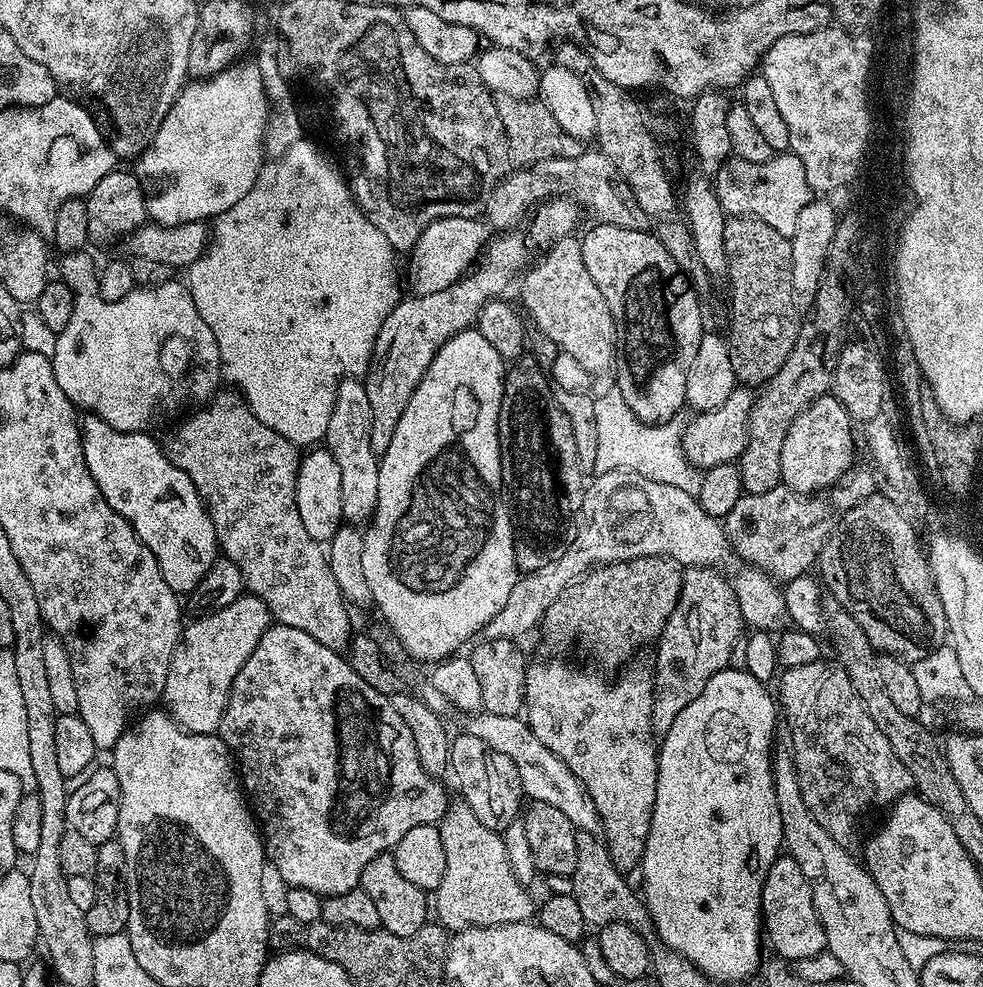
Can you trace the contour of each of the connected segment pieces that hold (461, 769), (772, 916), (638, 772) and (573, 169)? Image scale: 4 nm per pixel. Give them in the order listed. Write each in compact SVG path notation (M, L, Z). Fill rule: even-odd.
M465 732L459 733L459 735L455 735L452 739L451 762L449 764L451 775L454 774L458 780L458 786L463 795L461 797L470 806L474 814L477 815L478 822L481 822L482 826L486 826L487 829L503 833L506 826L510 826L519 819L524 802L517 767L514 766L514 762L510 761L510 758L506 757L506 754L500 754L491 749L482 739Z
M790 855L777 856L770 866L762 886L760 915L767 943L769 940L777 951L775 953L786 962L805 960L825 951L828 947L822 922L814 910L812 886L806 874L802 874L802 866L798 866L798 862L794 862L794 858Z
M564 660L529 663L524 674L526 719L530 730L534 730L534 738L538 738L546 750L558 754L558 758L562 758L568 769L584 783L584 788L600 815L600 827L608 853L616 867L625 874L631 873L631 868L641 867L654 814L658 782L658 744L654 739L650 718L654 672L649 665L647 668L644 664L636 663L629 663L613 684L588 668L575 668Z
M585 150L578 158L546 158L542 162L534 162L527 166L517 167L515 171L505 176L504 179L492 189L491 196L487 197L487 223L491 225L493 229L500 228L496 230L511 229L513 227L511 224L514 223L527 208L528 211L535 209L537 204L545 200L551 200L554 196L567 196L569 200L575 200L587 215L589 212L589 214L593 216L591 218L593 221L601 224L622 226L626 230L649 231L650 217L646 214L646 210L642 210L642 206L638 206L638 202L634 198L630 186L620 177L618 170L614 166L614 162L610 162L610 158L606 158L606 154L602 154L598 150Z

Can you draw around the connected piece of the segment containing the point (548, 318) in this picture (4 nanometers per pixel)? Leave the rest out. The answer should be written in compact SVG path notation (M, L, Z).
M575 235L564 236L547 252L548 256L523 273L519 300L523 311L530 320L532 315L533 322L540 327L537 329L574 363L581 364L588 372L604 372L607 368L609 371L616 359L616 327L602 290L594 286L594 278L590 278L590 270L582 262L580 240Z

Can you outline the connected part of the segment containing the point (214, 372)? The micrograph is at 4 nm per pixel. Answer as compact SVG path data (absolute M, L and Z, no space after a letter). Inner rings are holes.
M81 250L79 252L69 252L59 257L61 259L60 272L58 272L59 279L67 284L73 297L70 322L66 324L61 332L57 333L54 354L50 359L55 381L58 382L62 392L70 398L72 404L83 411L102 418L104 422L113 426L116 430L122 430L123 433L136 433L151 431L152 426L174 413L179 406L190 402L199 405L210 400L216 394L222 382L221 356L218 354L218 344L214 339L214 332L210 330L210 326L203 321L201 314L198 313L187 285L181 281L178 283L178 280L171 280L166 283L138 286L130 294L124 295L122 299L104 299L100 294L98 264L95 264L91 256L86 253L87 251Z

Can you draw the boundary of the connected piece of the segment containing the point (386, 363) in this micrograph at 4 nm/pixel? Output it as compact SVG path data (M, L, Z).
M514 233L491 239L471 274L455 280L446 286L446 290L434 290L434 294L425 296L412 294L409 300L408 297L401 299L394 310L390 310L386 322L382 322L382 330L378 330L372 351L372 362L363 377L366 394L370 397L370 446L377 458L383 456L386 446L390 446L398 418L402 418L406 402L410 402L418 382L422 382L422 374L426 374L430 362L434 362L434 354L438 354L454 334L473 327L484 303L504 294L512 275L525 267L528 248L523 238Z

